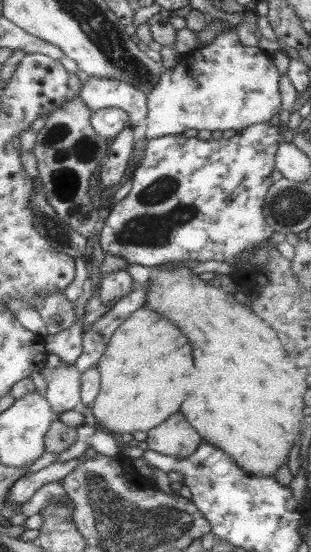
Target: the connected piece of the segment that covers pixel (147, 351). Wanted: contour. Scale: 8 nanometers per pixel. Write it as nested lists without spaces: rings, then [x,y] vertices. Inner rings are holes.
[[[146,304],[115,329],[96,368],[100,373],[100,390],[94,399],[92,421],[100,429],[121,434],[148,432],[157,427],[181,411],[185,387],[193,387],[193,357],[189,343],[175,325]]]

